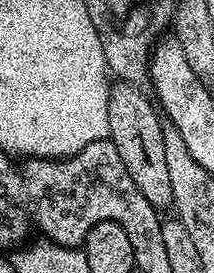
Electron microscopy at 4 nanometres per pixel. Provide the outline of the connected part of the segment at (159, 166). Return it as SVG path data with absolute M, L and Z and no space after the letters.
M118 81L110 89L108 137L115 144L119 157L123 160L123 168L127 168L127 176L131 176L135 188L139 188L139 192L143 192L143 196L147 196L147 200L153 206L169 208L173 205L173 193L171 192L171 175L167 172L167 148L163 148L163 132L161 131L163 118L158 107L151 101L150 95L148 93L145 95L141 89L140 85L122 81Z

